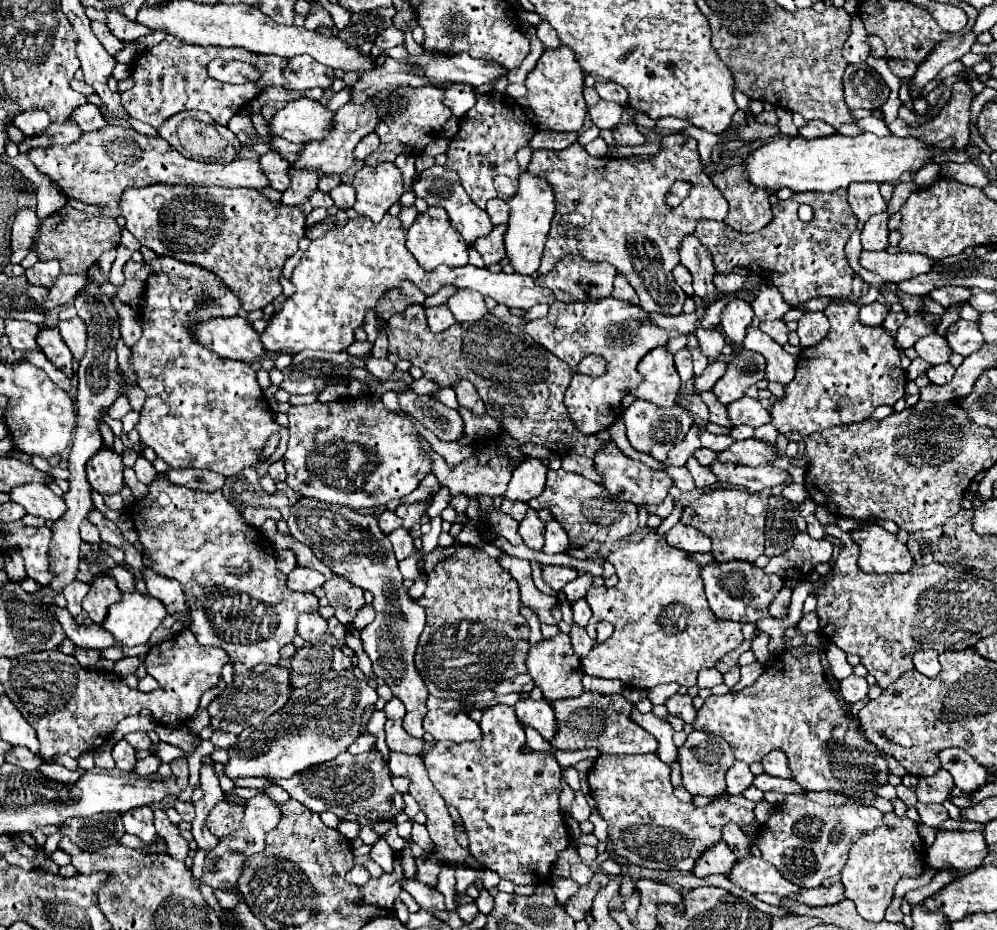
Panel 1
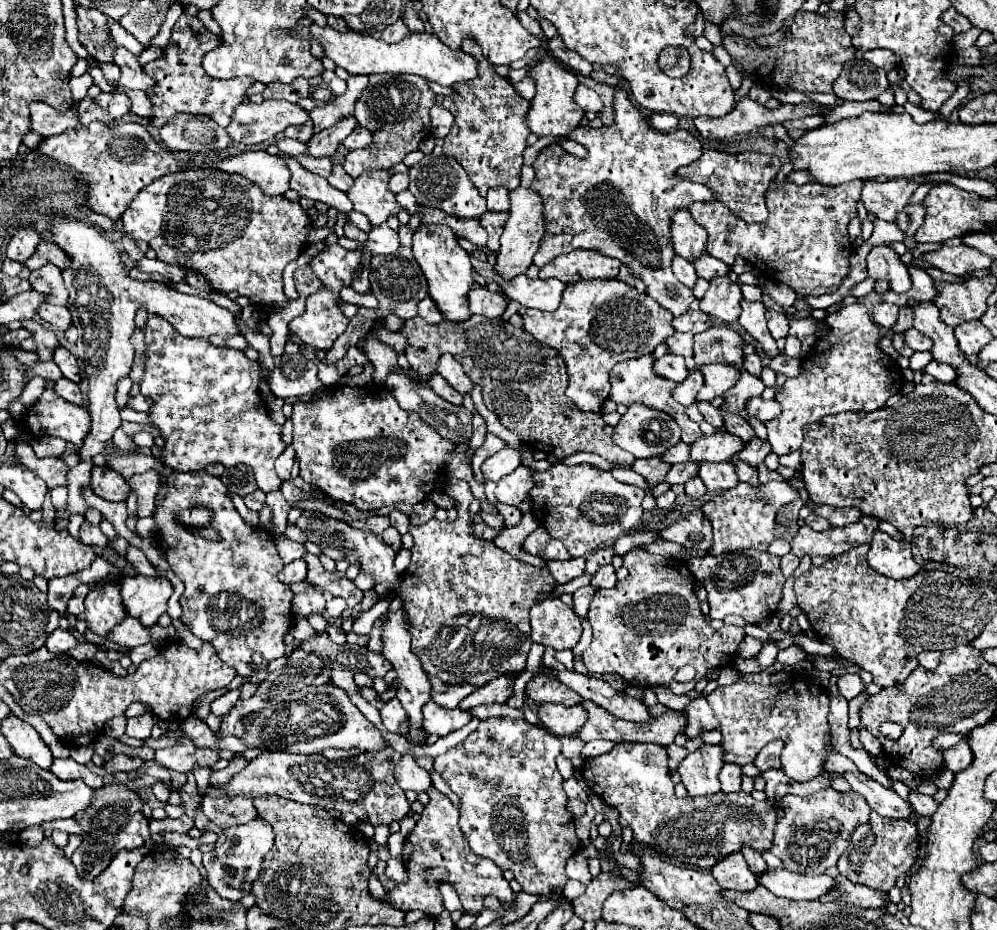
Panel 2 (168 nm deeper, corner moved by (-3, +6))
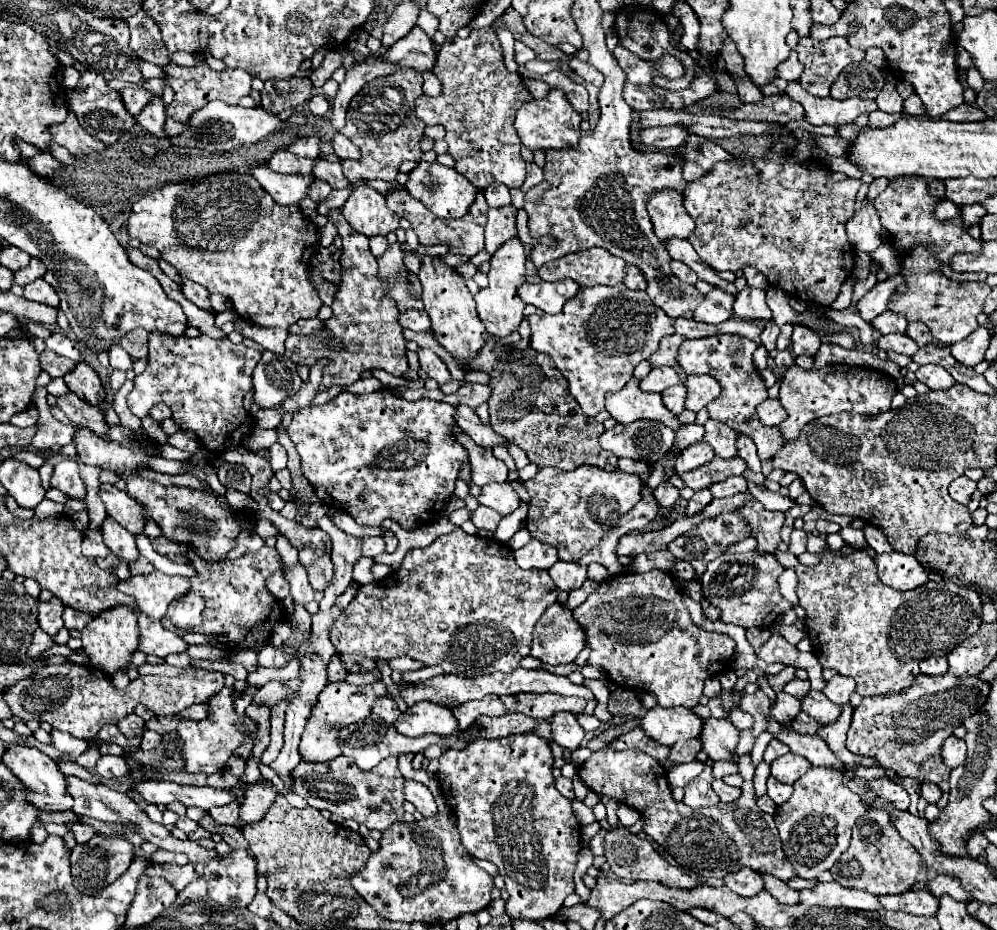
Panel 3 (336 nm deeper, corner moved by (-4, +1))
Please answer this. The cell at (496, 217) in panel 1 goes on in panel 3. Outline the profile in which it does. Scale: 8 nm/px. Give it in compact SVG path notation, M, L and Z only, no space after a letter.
M492 184L490 188L484 190L484 196L488 200L488 206L492 206L492 208L500 208L500 206L508 206L510 204L508 188L502 186L502 184Z

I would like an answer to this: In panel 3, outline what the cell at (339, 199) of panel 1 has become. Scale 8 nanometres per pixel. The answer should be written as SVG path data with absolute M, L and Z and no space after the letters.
M318 158L314 168L312 168L314 176L320 178L320 180L326 180L332 188L346 188L350 182L346 180L346 176L342 174L342 168L340 168L340 162L330 162L330 160L324 160L324 158Z

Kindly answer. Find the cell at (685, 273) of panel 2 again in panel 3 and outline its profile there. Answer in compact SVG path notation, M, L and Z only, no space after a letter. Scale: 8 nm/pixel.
M672 260L672 272L674 272L674 276L676 278L680 278L682 282L686 282L686 284L696 284L698 282L698 274L696 272L692 272L686 264L682 264L682 262L674 262Z

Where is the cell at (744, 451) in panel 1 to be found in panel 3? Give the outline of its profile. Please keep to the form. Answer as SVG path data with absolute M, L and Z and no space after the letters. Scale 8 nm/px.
M698 442L680 452L680 456L676 458L674 470L676 470L676 474L690 472L694 468L700 468L702 464L708 464L712 458L714 458L714 452L710 450L710 446L706 442Z

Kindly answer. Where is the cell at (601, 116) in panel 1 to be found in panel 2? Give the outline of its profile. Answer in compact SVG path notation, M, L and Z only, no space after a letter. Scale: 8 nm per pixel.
M579 85L577 91L575 91L575 103L583 109L583 111L593 111L593 113L599 113L603 109L603 101L601 97L589 89L587 85Z

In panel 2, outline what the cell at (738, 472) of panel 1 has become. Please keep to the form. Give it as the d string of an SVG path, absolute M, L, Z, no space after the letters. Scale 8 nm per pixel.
M735 463L735 471L737 471L737 477L739 477L739 481L745 481L745 483L749 483L749 485L754 487L760 485L756 467L749 467L747 463Z

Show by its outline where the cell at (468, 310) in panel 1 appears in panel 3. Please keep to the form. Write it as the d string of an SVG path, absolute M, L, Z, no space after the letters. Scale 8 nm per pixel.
M512 238L508 240L490 260L492 268L488 272L488 280L490 280L490 286L480 290L474 300L476 300L476 310L478 310L478 316L482 320L482 324L486 326L488 334L492 336L498 336L498 338L504 338L504 336L510 336L512 332L518 330L520 322L524 320L524 302L520 300L520 296L516 294L518 286L522 286L526 282L526 254L524 254L524 246L520 244L518 238Z

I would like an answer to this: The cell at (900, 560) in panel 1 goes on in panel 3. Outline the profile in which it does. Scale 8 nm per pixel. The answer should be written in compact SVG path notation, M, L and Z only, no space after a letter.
M888 552L874 558L878 566L878 578L894 588L894 590L914 590L920 584L928 584L928 572L922 568L922 564L908 554L900 552Z

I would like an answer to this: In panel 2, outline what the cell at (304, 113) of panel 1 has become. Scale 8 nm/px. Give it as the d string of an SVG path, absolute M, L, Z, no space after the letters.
M263 101L259 105L241 103L231 117L231 125L227 127L227 133L231 135L233 141L253 145L253 143L263 143L273 139L277 133L285 131L291 125L303 125L307 121L309 121L309 113L301 109L297 103L289 103L289 101Z

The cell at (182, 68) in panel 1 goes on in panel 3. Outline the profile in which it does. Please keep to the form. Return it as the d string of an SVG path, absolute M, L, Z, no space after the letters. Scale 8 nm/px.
M196 54L194 56L198 60L198 66L194 68L182 68L182 66L176 66L176 64L168 64L164 70L166 70L166 76L162 78L166 82L166 86L170 86L174 90L174 100L172 104L166 108L166 116L178 120L178 122L186 122L190 118L190 114L202 106L206 106L210 100L218 98L230 106L236 106L240 98L248 96L250 94L250 82L252 82L253 76L242 69L216 71L212 70L204 56L202 54Z

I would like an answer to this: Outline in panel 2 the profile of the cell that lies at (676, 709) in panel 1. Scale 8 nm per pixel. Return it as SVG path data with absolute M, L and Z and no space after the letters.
M695 697L691 699L691 703L687 705L685 709L685 715L687 715L687 737L699 737L699 733L703 729L717 729L717 719L713 717L713 711L709 707L709 703L705 701L705 697Z

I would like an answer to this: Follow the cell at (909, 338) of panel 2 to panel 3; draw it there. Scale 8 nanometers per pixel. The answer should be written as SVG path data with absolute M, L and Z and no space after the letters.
M888 334L888 336L880 336L876 340L876 348L878 350L894 350L898 354L906 354L906 356L914 356L914 352L918 350L918 346L914 344L914 340L910 340L906 334Z

